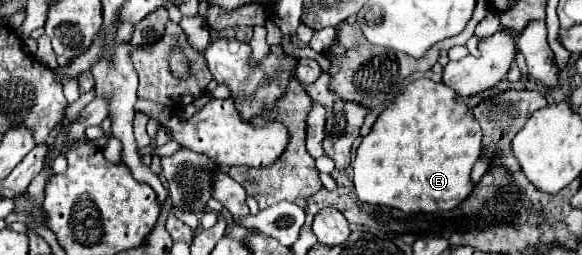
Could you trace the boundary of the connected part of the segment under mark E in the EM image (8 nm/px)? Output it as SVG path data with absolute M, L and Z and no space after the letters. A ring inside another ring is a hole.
M416 80L412 84L406 86L406 90L378 116L372 132L368 136L362 138L362 144L358 146L356 150L356 160L352 162L352 170L354 170L354 186L356 186L356 196L360 202L366 202L366 204L376 204L376 206L388 206L388 208L396 208L396 210L402 210L402 212L408 212L408 214L416 214L416 212L450 212L454 210L456 206L460 206L474 190L474 182L470 178L470 172L472 172L472 166L474 162L478 160L480 156L480 150L482 150L482 128L480 124L476 122L474 114L468 110L468 106L464 106L460 102L460 98L456 96L456 92L452 88L448 88L446 84L440 84L440 82L432 82L432 80Z

